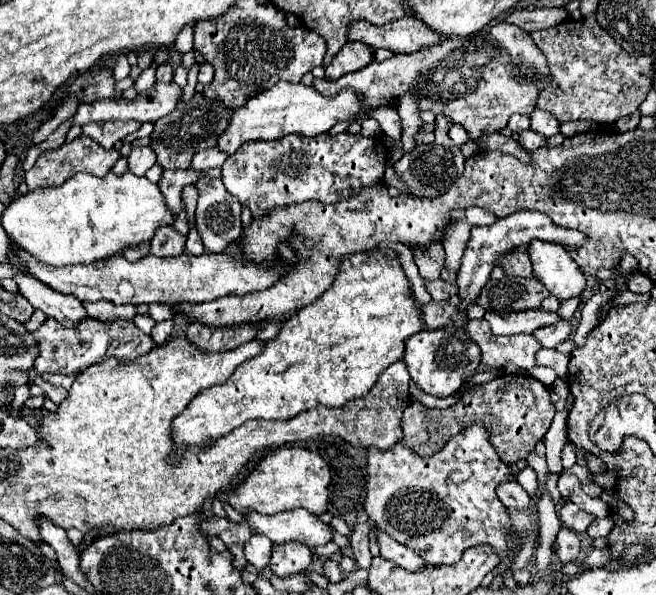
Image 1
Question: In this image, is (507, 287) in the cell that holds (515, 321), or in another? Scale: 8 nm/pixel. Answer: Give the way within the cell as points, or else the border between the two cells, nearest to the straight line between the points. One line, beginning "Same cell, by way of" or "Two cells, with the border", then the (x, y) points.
Two cells, with the border (486, 311), (502, 315), (510, 312), (523, 312), (526, 310), (540, 308)

